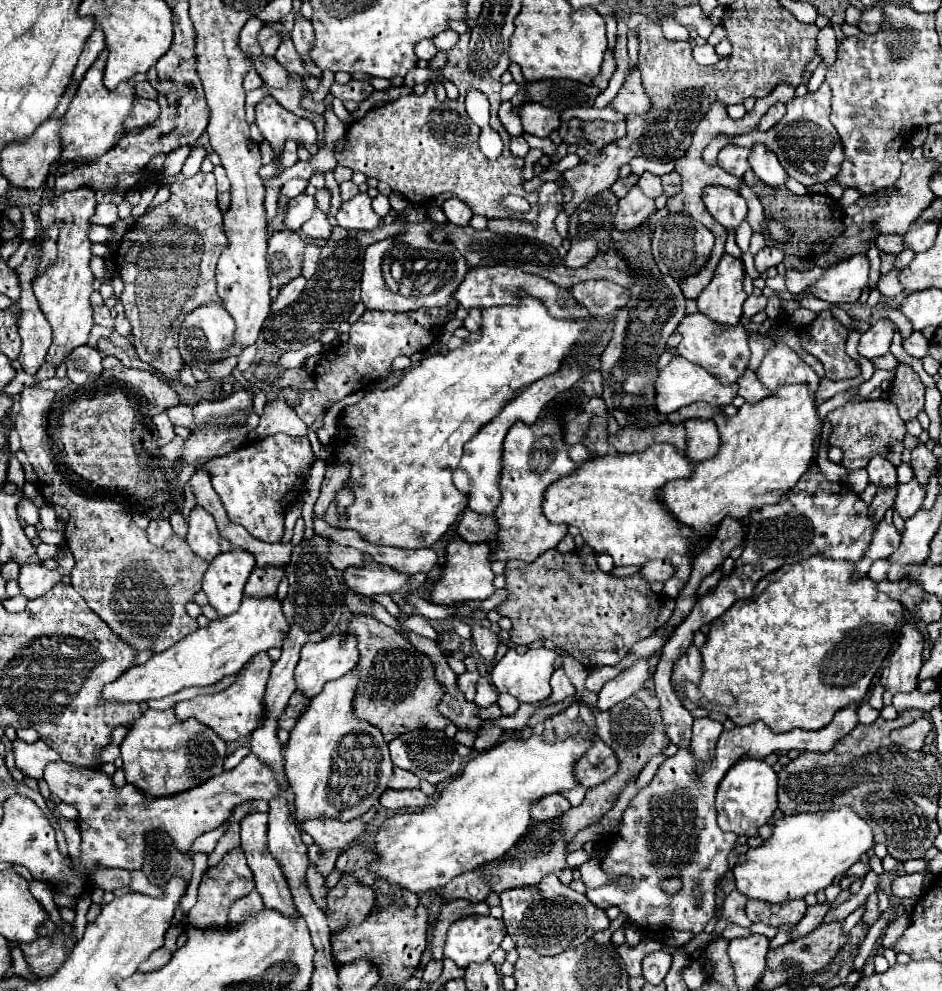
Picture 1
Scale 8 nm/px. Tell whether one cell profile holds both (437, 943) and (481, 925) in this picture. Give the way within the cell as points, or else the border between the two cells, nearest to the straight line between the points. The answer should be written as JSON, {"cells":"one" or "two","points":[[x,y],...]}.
{"cells":"two","points":[[444,958],[444,945],[446,942],[447,932],[449,931],[451,924],[454,924],[457,920],[460,920],[461,918],[467,916],[489,915]]}

